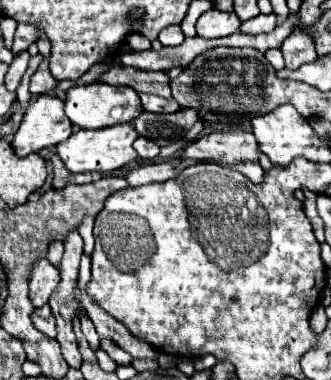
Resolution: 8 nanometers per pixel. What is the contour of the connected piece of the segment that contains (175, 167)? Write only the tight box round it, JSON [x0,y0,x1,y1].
[126,158,189,186]

